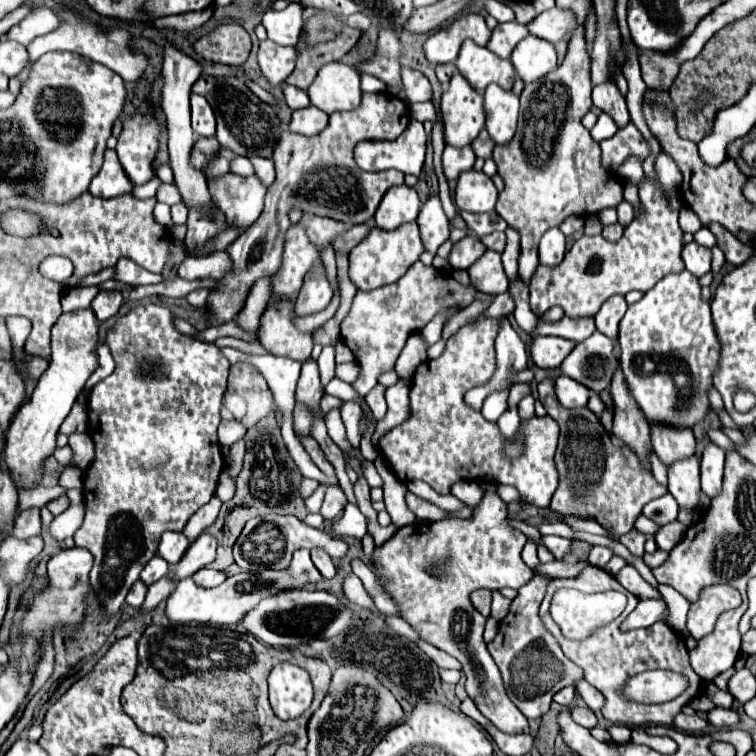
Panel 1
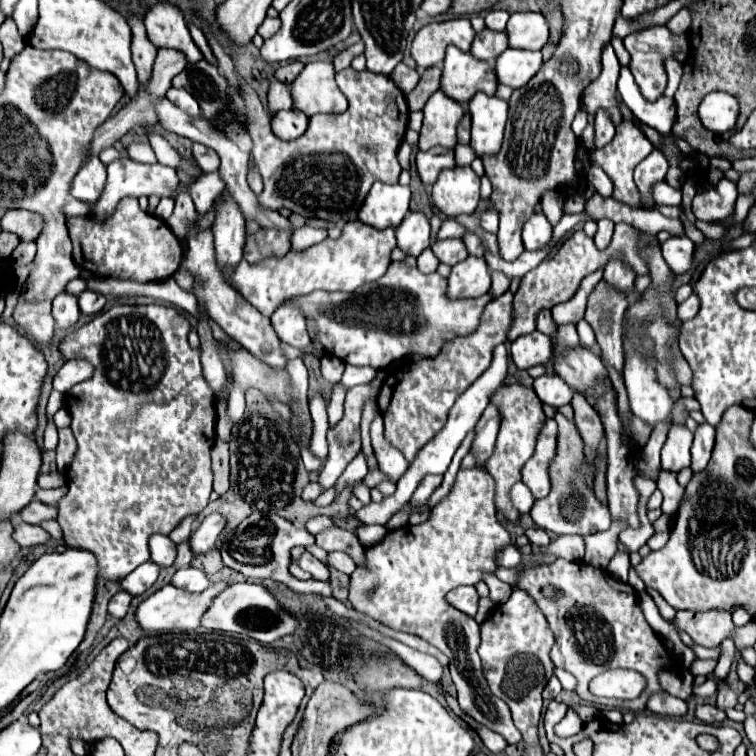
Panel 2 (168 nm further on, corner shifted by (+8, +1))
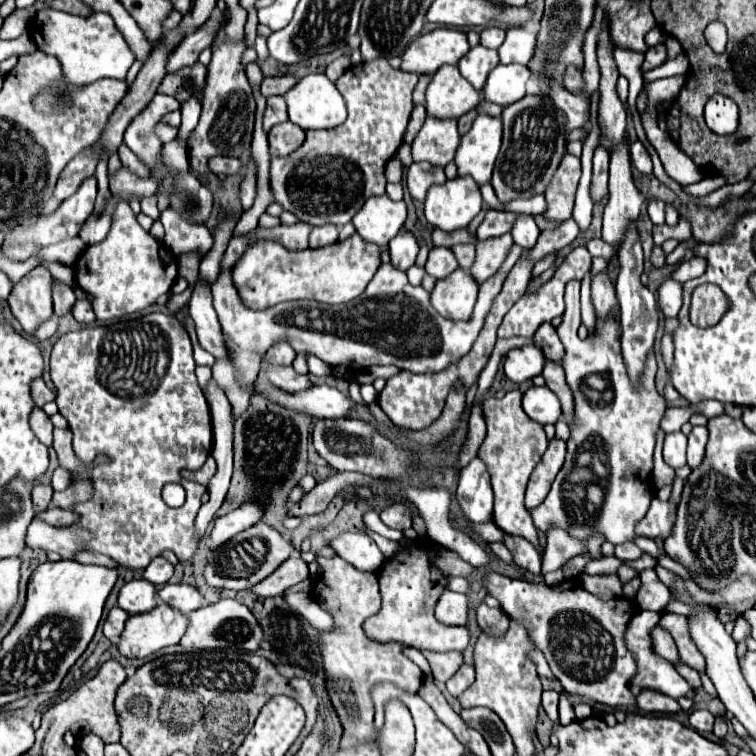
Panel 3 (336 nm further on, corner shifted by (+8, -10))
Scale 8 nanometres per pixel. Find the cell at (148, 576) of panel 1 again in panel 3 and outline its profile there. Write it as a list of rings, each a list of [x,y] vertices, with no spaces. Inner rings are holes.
[[[134,579],[128,581],[122,589],[120,589],[120,597],[118,597],[118,605],[130,613],[146,613],[150,609],[154,609],[156,605],[156,587],[146,581],[146,579]]]

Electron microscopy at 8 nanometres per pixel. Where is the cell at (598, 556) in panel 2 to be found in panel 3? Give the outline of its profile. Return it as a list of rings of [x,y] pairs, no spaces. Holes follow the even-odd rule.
[[[580,281],[568,283],[566,287],[566,311],[564,321],[558,327],[560,341],[564,343],[566,357],[562,367],[566,369],[566,381],[574,393],[576,401],[576,419],[572,421],[570,429],[572,435],[568,439],[568,453],[566,463],[556,475],[552,489],[542,505],[536,509],[528,509],[534,527],[540,531],[546,531],[546,527],[562,527],[570,535],[576,535],[578,539],[588,539],[590,533],[600,531],[604,533],[606,541],[610,543],[626,543],[634,541],[636,523],[646,515],[650,501],[656,495],[656,489],[652,485],[650,473],[652,473],[652,453],[656,445],[656,431],[660,427],[660,421],[666,413],[666,403],[658,395],[655,387],[656,358],[654,351],[650,351],[646,360],[646,369],[640,380],[639,386],[628,383],[628,375],[624,371],[624,359],[620,359],[620,327],[614,319],[606,319],[602,325],[596,327],[596,335],[586,341],[578,339],[576,331],[580,327]]]

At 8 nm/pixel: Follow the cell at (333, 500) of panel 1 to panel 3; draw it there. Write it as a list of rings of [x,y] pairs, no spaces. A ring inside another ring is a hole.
[[[318,557],[316,561],[324,567],[324,575],[314,587],[314,597],[326,603],[328,613],[338,625],[338,629],[324,631],[320,635],[320,653],[328,671],[330,699],[344,727],[342,747],[350,747],[374,735],[374,703],[370,697],[372,687],[388,681],[408,693],[418,693],[422,685],[422,671],[402,653],[400,643],[380,644],[366,639],[362,631],[364,619],[378,613],[380,607],[380,589],[376,573],[360,571],[340,557]]]

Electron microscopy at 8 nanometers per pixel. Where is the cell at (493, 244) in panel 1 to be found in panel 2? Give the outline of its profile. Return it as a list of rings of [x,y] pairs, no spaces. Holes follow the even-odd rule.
[[[466,234],[464,238],[462,238],[462,242],[464,242],[464,246],[466,246],[466,250],[468,250],[468,254],[472,254],[472,256],[484,256],[484,248],[482,248],[482,242],[480,242],[480,238],[476,236],[476,234]]]

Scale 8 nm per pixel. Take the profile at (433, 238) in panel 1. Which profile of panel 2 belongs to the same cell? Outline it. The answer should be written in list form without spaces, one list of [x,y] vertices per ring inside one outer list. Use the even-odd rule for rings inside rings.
[[[410,212],[396,228],[396,244],[408,256],[420,256],[430,246],[430,224],[422,212]]]

